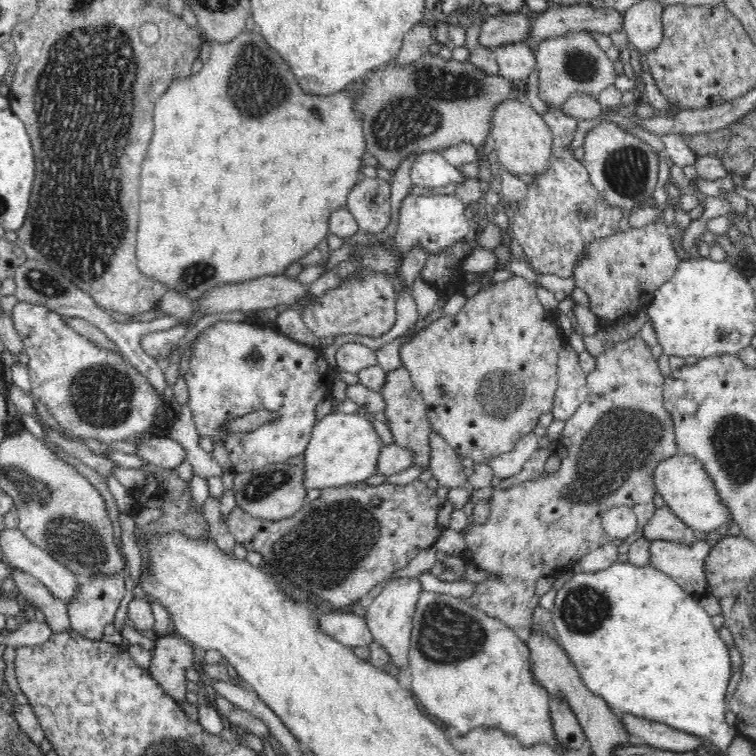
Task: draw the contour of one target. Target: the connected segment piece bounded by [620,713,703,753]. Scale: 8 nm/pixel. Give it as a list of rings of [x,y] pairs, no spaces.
[[[620,714],[624,728],[632,733],[636,740],[660,750],[670,752],[692,752],[703,742],[703,737],[668,726],[664,723],[654,723],[650,720],[640,720],[637,716]]]

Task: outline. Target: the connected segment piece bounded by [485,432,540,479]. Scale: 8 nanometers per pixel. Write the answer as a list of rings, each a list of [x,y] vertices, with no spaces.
[[[532,432],[528,436],[524,436],[524,439],[516,444],[516,448],[500,453],[500,456],[491,457],[485,463],[492,467],[493,473],[498,478],[513,477],[522,470],[522,466],[532,456],[533,452],[540,448],[538,447],[538,439]]]

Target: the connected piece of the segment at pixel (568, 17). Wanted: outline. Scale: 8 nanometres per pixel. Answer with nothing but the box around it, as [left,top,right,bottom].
[524,4,624,54]

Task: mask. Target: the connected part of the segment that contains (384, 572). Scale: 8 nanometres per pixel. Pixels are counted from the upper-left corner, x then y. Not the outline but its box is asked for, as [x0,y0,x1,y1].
[226,479,443,611]

